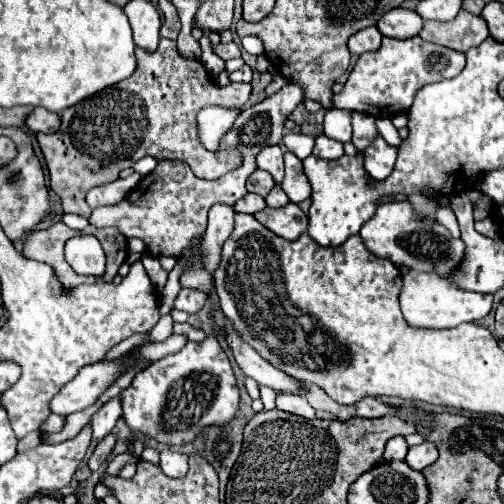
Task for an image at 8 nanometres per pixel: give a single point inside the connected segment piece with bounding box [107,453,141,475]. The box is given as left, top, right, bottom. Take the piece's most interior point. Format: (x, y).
(118, 462)

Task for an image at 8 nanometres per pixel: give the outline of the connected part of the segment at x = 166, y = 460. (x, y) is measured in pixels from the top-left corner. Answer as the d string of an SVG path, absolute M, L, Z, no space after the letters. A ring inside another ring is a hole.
M175 449L161 451L161 469L169 477L183 477L187 473L187 455Z

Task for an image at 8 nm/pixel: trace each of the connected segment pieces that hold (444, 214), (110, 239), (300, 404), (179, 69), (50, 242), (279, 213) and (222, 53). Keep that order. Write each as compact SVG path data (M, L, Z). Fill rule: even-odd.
M437 211L437 223L449 227L449 233L453 237L459 237L459 225L457 225L457 219L455 219L453 211Z
M87 225L83 229L83 233L91 233L91 235L95 235L101 241L103 251L107 255L107 269L105 269L101 279L105 283L111 283L113 277L117 275L121 263L127 259L127 239L125 239L125 235L121 235L117 227L93 229L93 225Z
M277 395L277 409L293 413L293 415L297 413L305 419L315 417L315 409L305 401L305 397L299 397L299 395Z
M161 39L155 53L147 53L147 51L143 51L143 49L135 49L135 57L137 57L137 69L135 69L135 73L133 73L129 79L123 79L121 83L117 83L117 85L113 85L113 87L107 87L107 89L103 89L101 93L95 93L93 97L87 97L85 101L81 101L81 103L65 109L65 111L61 113L61 129L59 129L59 131L49 133L49 135L37 133L37 141L39 141L39 147L41 147L41 151L43 151L45 163L47 163L47 167L49 167L49 175L51 175L51 189L61 197L61 205L63 205L63 211L65 211L65 213L77 213L77 215L81 215L81 217L89 217L91 211L89 211L89 205L87 205L87 201L85 201L87 191L93 189L93 187L97 187L97 185L105 185L105 183L115 181L123 169L133 167L133 165L135 165L141 157L145 157L145 155L153 155L155 159L179 159L179 161L185 161L185 163L191 165L193 171L197 171L197 177L203 177L203 179L217 179L217 177L225 175L229 169L235 169L235 167L241 165L241 152L239 149L229 147L223 149L222 154L215 154L209 153L209 151L201 145L201 139L197 137L197 117L195 117L195 115L197 115L205 105L225 105L227 109L235 109L235 107L243 109L243 107L247 105L247 101L249 101L251 85L247 85L247 83L229 83L227 87L215 85L215 83L211 81L209 73L205 71L203 63L195 65L193 61L181 57L181 55L177 53L175 41L171 41L171 39Z
M57 221L53 227L45 229L45 231L33 231L23 245L23 255L35 261L43 261L47 265L51 265L55 269L55 275L59 277L59 281L65 285L65 289L69 287L77 287L81 283L95 283L97 277L93 275L79 275L71 269L71 265L67 265L65 255L63 255L63 247L65 241L69 237L73 237L77 231L69 229L63 221Z
M289 203L279 209L263 209L255 215L259 223L263 223L275 235L281 235L287 241L297 239L307 229L307 215L299 209L299 205Z
M221 43L219 47L213 47L213 51L219 57L223 57L223 59L237 59L237 57L241 57L241 51L239 51L239 47L235 43L229 43L229 45Z

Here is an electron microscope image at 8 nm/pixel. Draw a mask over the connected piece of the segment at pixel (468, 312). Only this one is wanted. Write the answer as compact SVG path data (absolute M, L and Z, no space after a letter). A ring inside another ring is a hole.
M407 271L403 275L403 289L399 295L401 313L411 327L423 329L449 329L457 327L465 321L477 321L491 311L493 295L485 293L471 293L451 285L445 277L437 277L435 273L417 273Z

